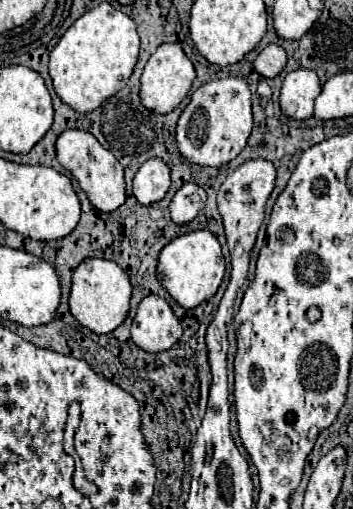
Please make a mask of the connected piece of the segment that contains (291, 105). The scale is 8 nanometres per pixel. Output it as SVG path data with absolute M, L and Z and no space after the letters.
M293 70L281 86L281 112L295 120L307 120L313 116L313 100L319 94L321 82L313 70Z

